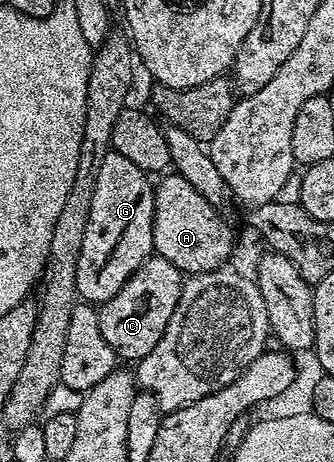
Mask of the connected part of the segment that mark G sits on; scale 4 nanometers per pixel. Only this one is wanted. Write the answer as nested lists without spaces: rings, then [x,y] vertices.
[[[115,152],[106,156],[98,169],[89,219],[77,262],[76,293],[85,303],[103,304],[113,298],[118,288],[122,288],[122,284],[134,276],[138,267],[153,257],[155,195],[149,175],[138,168],[138,164]]]

